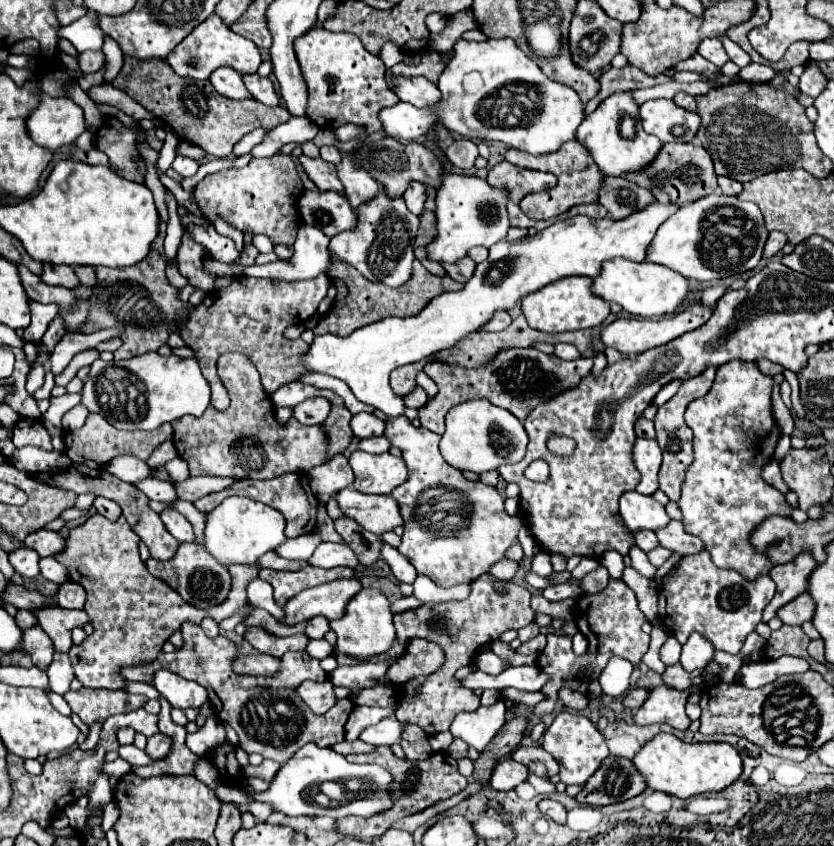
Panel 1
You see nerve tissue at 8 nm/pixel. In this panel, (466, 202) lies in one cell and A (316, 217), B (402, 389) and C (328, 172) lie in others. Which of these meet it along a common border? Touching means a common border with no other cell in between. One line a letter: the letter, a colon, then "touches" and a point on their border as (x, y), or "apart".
A: apart
B: apart
C: apart

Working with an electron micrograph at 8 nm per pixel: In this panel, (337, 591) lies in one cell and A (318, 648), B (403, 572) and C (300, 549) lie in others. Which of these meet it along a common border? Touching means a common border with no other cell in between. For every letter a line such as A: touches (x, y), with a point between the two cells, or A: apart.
A: apart
B: apart
C: apart

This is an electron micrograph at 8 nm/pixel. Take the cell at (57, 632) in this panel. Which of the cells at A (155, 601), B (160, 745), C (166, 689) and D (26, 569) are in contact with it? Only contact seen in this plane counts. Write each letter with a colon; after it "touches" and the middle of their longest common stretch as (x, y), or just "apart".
A: touches (88, 615)
B: apart
C: apart
D: apart

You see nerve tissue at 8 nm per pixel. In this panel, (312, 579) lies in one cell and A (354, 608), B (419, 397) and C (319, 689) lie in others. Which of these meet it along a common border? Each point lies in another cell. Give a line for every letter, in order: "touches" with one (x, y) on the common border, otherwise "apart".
A: apart
B: apart
C: apart

